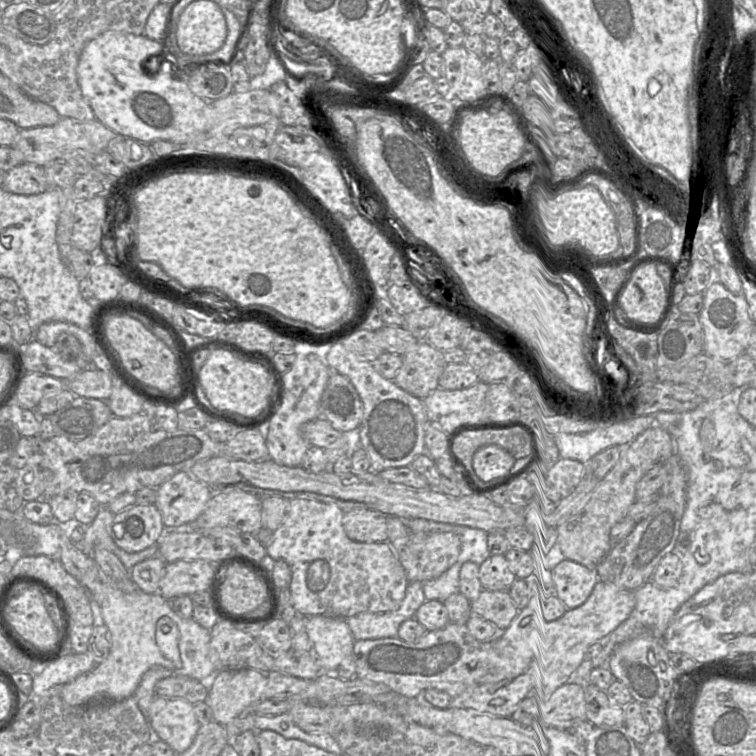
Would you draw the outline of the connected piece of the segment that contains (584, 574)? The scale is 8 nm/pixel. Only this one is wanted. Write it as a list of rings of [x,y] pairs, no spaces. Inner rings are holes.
[[[563,560],[552,570],[556,596],[568,609],[581,606],[590,596],[599,581],[593,567],[587,567],[571,560]]]

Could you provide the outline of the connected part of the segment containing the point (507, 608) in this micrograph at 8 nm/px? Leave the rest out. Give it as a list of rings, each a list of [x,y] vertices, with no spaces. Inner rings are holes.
[[[482,590],[471,602],[472,615],[477,615],[494,623],[499,629],[506,629],[518,615],[520,609],[515,605],[508,591]]]

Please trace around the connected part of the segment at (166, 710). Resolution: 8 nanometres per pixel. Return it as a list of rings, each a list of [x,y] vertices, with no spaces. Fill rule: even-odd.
[[[157,695],[150,701],[147,720],[154,737],[168,744],[177,754],[190,747],[201,725],[192,703]]]

